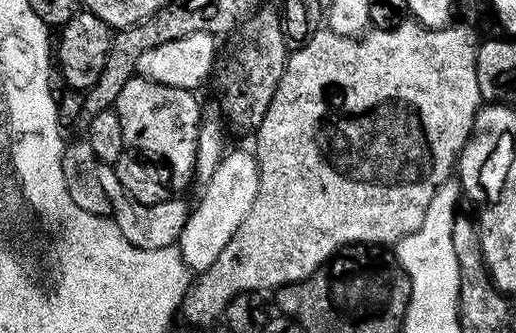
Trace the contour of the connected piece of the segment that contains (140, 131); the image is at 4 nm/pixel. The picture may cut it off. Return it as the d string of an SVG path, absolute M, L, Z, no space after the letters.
M136 74L122 87L114 105L118 122L122 122L125 149L145 157L153 156L148 157L153 161L165 160L172 171L170 184L173 189L186 187L196 176L196 151L202 123L196 95L195 91L162 86Z

